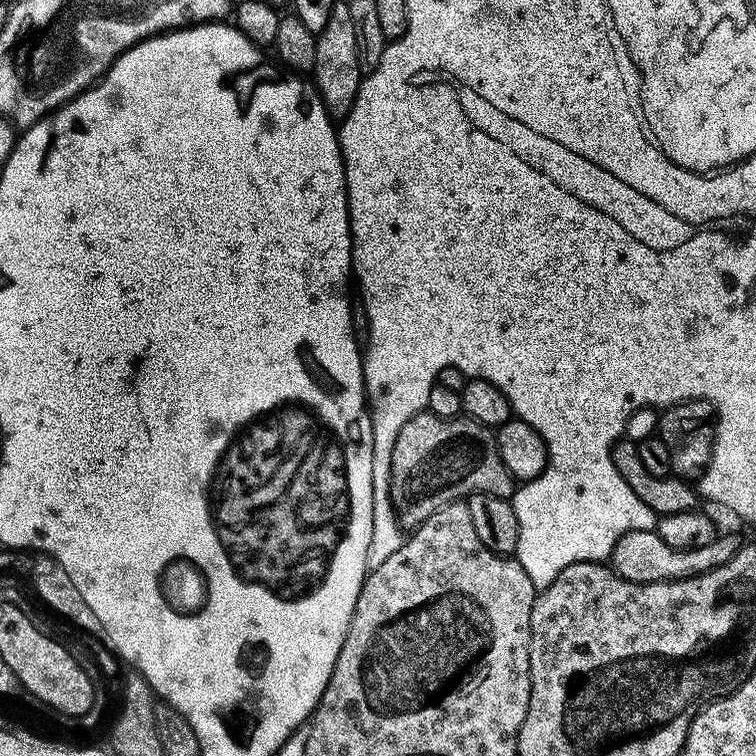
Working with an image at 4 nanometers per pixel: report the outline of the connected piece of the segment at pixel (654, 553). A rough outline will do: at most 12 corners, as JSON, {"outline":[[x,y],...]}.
{"outline":[[657,531],[624,535],[612,552],[617,576],[635,584],[691,580],[728,565],[732,534],[692,550]]}

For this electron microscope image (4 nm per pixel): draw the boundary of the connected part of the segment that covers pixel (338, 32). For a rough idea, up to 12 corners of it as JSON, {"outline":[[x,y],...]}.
{"outline":[[347,2],[316,37],[314,83],[328,115],[342,122],[366,73]]}

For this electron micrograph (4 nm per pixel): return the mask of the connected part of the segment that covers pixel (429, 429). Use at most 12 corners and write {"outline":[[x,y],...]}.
{"outline":[[418,413],[398,434],[392,504],[419,526],[477,492],[512,500],[497,433]]}

